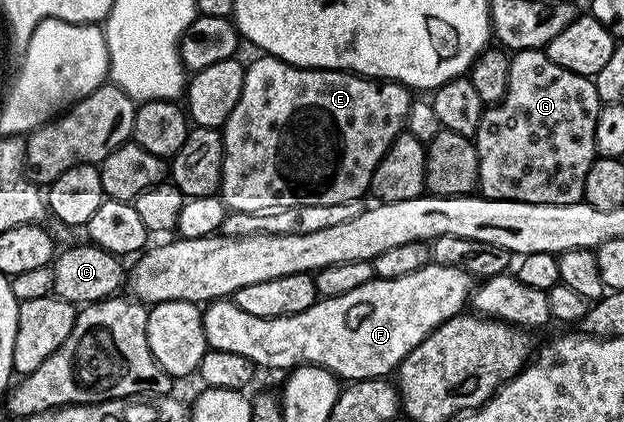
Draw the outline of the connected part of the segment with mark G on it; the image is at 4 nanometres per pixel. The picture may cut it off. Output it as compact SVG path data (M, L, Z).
M517 50L511 58L510 83L506 83L506 95L497 105L489 105L485 108L482 123L478 123L478 131L474 138L480 160L479 192L490 199L506 199L522 203L574 203L584 200L586 171L590 171L592 162L598 156L596 152L596 128L598 127L598 115L602 108L602 102L596 90L595 80L591 77L578 75L574 71L566 71L566 67L559 67L553 60L549 59L545 50Z

